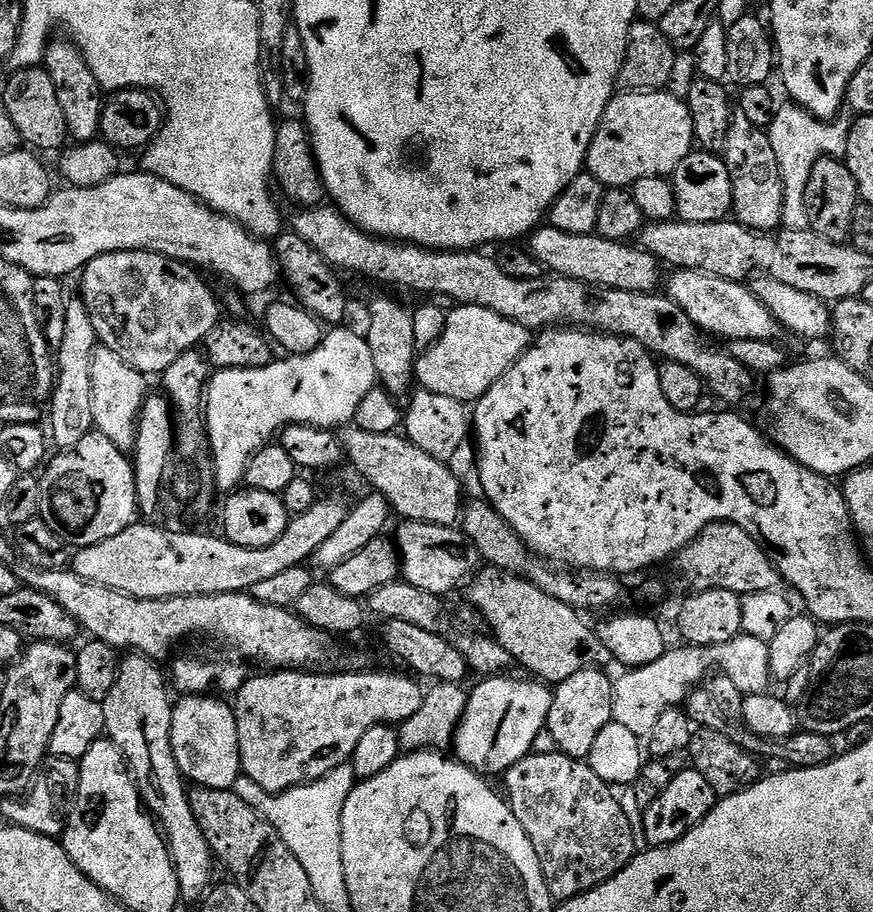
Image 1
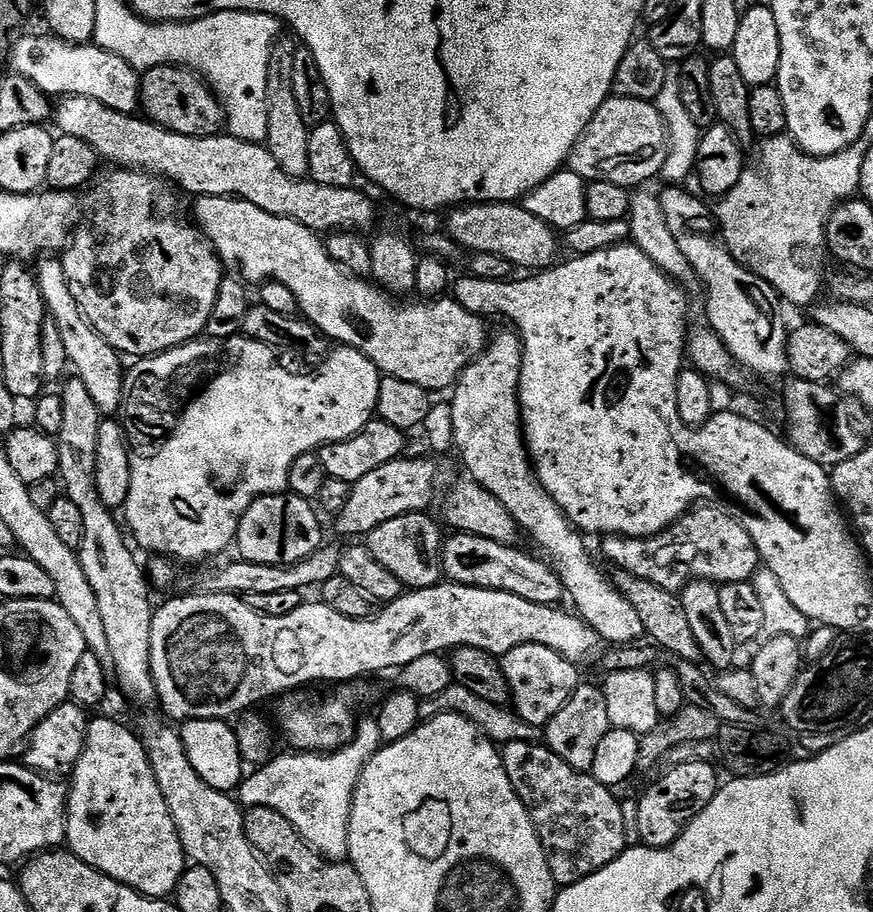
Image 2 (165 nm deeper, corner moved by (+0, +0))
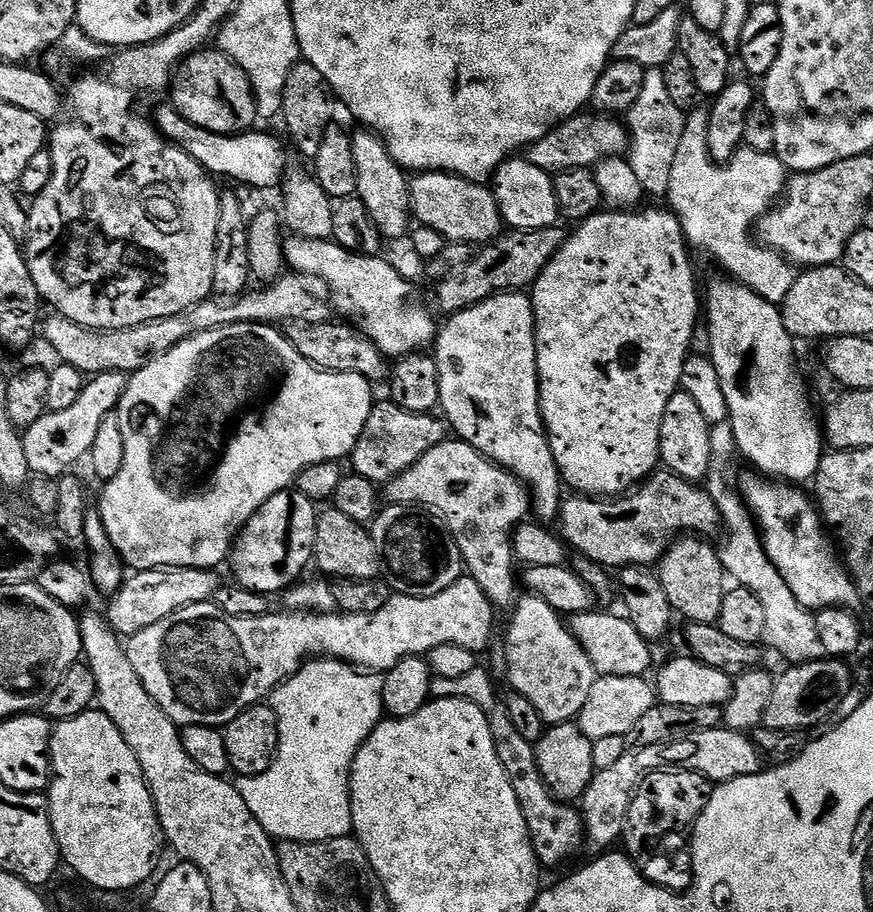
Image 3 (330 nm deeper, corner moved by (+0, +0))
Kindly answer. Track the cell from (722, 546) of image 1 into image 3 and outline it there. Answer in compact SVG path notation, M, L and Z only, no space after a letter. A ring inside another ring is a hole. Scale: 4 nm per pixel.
M657 470L644 481L633 487L627 494L615 498L597 498L583 494L572 494L561 503L558 517L559 535L574 553L585 560L593 560L595 564L604 565L608 570L621 570L632 565L659 565L665 552L672 547L677 538L685 534L695 534L700 538L712 538L715 532L721 531L720 515L714 498L703 487L693 481L684 480L678 474L667 470Z

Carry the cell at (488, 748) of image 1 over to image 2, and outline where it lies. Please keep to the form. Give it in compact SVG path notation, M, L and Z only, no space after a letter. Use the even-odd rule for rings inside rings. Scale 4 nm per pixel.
M519 644L502 658L511 707L530 726L543 726L571 698L581 683L577 665L570 663L562 654L541 644Z

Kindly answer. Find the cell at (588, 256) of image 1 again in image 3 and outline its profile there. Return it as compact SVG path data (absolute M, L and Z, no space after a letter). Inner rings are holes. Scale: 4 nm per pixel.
M422 172L413 175L410 183L412 185L410 190L412 214L419 227L438 230L438 234L442 234L445 241L462 242L473 246L491 244L497 236L501 235L505 222L500 216L498 202L487 183L467 180L461 176L455 176L453 172Z

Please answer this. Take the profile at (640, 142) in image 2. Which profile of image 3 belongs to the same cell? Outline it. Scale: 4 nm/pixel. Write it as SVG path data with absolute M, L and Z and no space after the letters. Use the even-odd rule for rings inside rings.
M577 114L561 122L550 134L527 149L526 159L542 170L553 174L569 172L575 168L592 168L606 158L624 156L629 151L629 130L619 119L608 114Z

